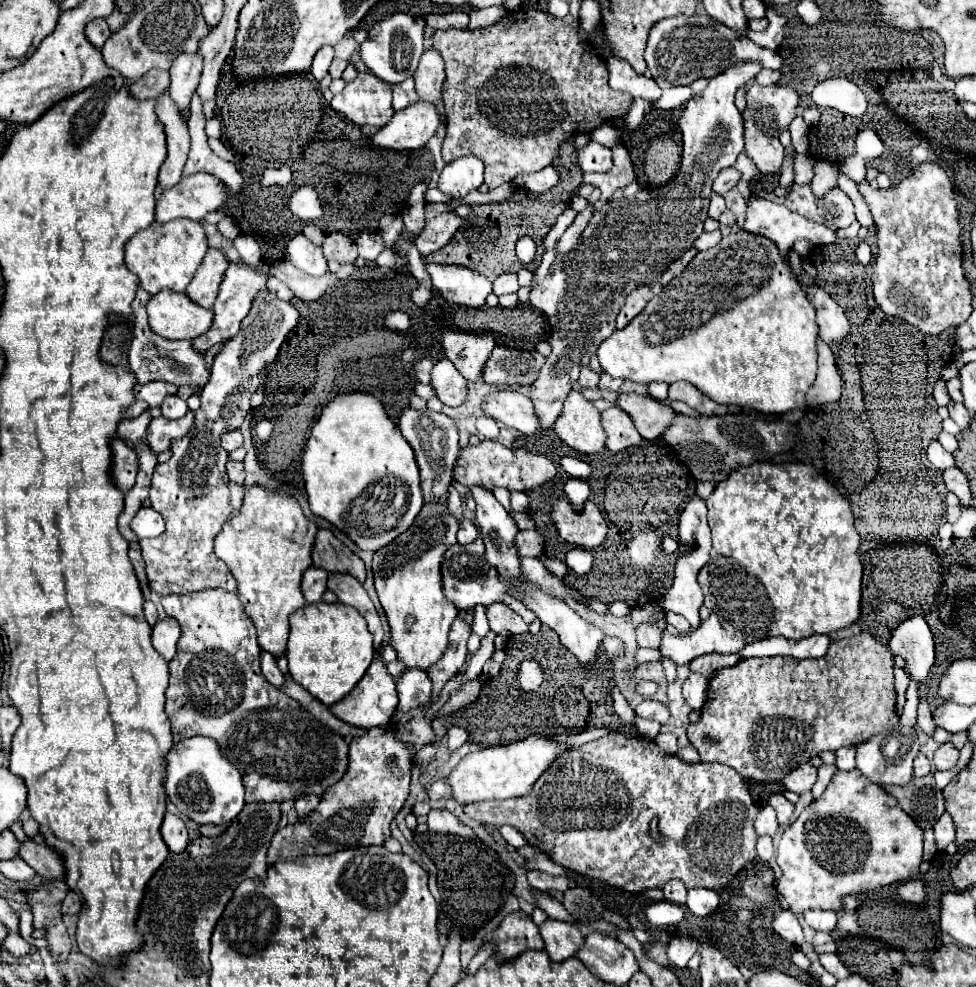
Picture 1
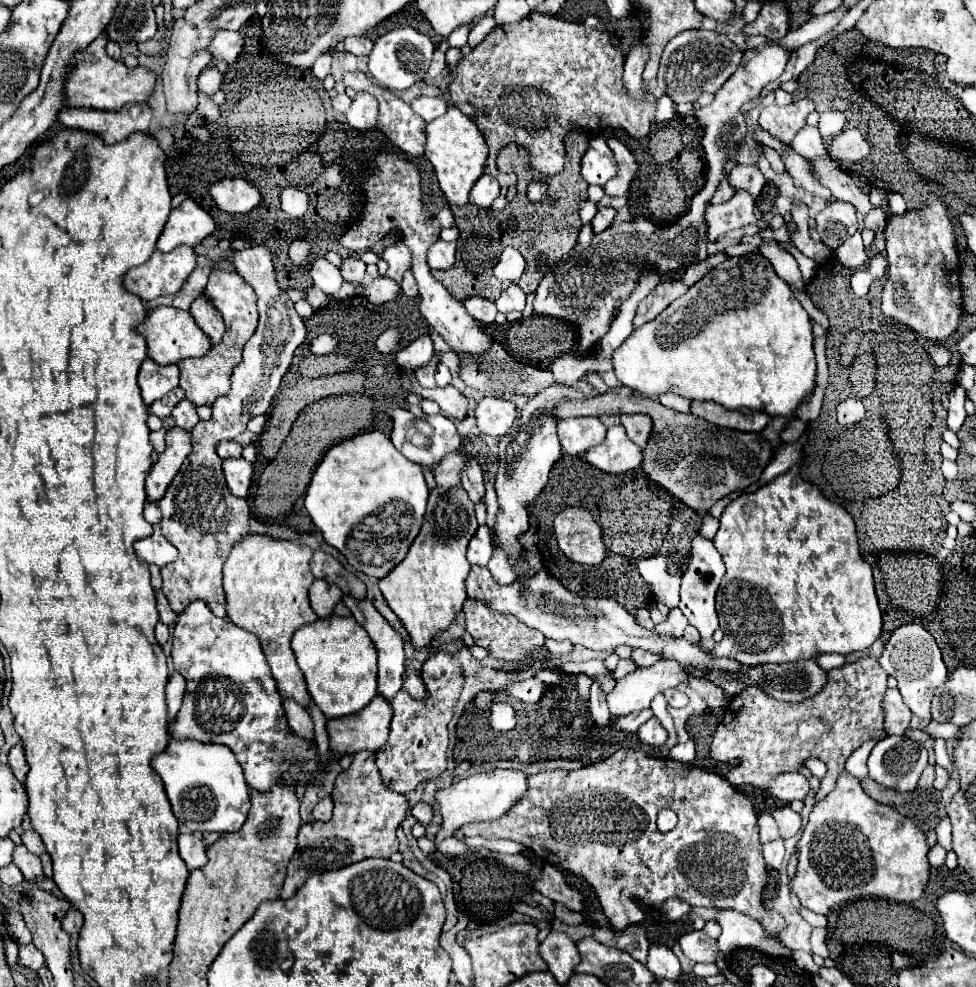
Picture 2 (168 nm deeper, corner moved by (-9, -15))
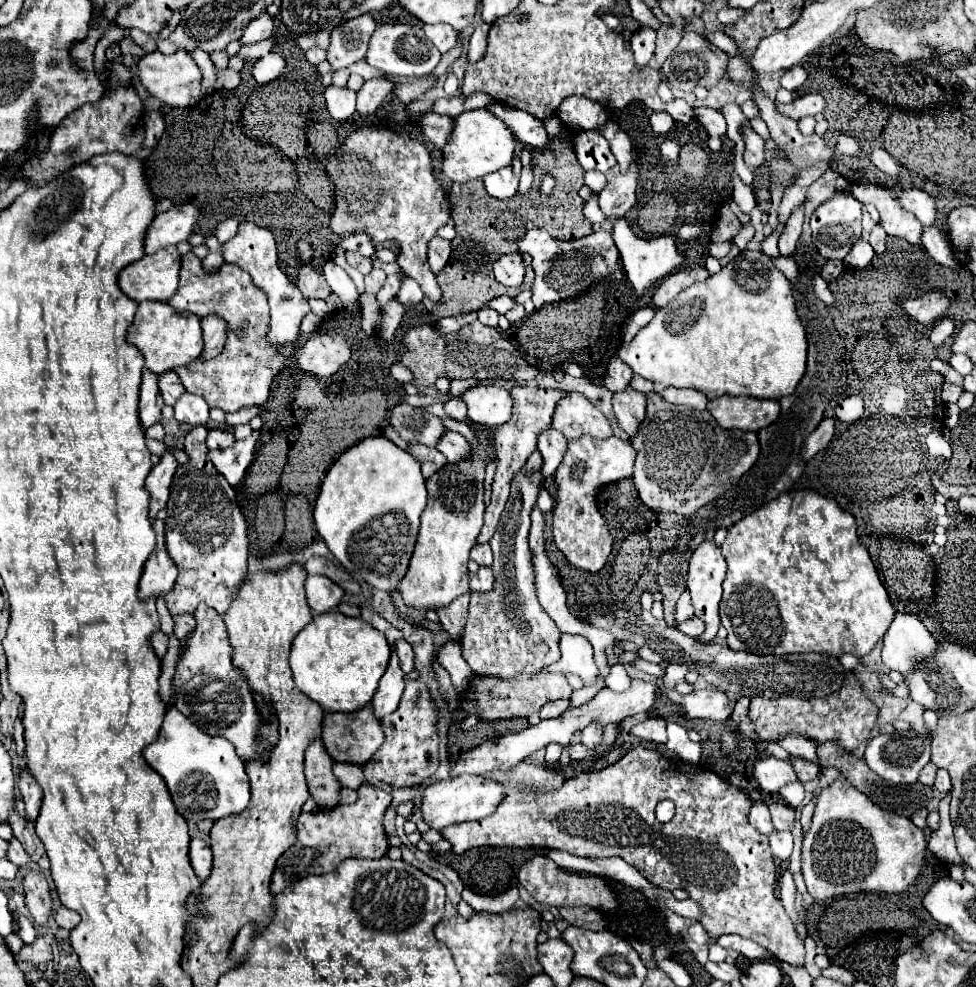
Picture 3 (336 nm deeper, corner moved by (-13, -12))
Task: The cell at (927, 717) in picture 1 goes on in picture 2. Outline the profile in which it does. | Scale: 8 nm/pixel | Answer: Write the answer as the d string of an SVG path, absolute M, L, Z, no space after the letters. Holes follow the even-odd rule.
M909 623L909 625L901 625L893 631L893 635L889 637L883 655L879 657L881 667L897 679L899 683L899 691L903 695L903 701L909 705L909 709L923 721L931 721L929 715L929 707L935 695L935 689L941 687L941 683L945 683L947 679L947 667L943 663L941 657L941 649L935 643L933 635L923 629L917 623Z

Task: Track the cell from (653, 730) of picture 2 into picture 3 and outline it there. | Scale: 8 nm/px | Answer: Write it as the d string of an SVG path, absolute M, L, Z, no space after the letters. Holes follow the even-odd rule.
M649 718L637 726L631 728L631 734L649 742L657 742L657 744L665 744L667 742L667 732L665 732L667 722L663 718Z

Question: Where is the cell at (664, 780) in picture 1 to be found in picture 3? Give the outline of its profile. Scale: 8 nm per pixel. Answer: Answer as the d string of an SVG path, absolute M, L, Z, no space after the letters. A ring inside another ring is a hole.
M637 746L613 766L599 772L581 772L579 776L565 780L563 786L555 792L539 792L523 786L511 788L507 790L505 800L501 800L493 816L467 824L453 824L453 828L443 828L441 836L451 844L455 854L463 854L479 846L539 846L565 850L575 856L619 856L627 864L635 866L651 884L663 890L685 886L691 898L695 898L701 906L699 922L715 940L723 934L739 934L773 952L777 960L789 966L805 966L803 942L799 940L789 914L781 906L781 900L775 898L775 862L767 836L757 832L747 820L751 804L753 802L739 788L723 782L715 772L687 762L673 762L661 756L657 750ZM663 798L673 798L677 804L677 814L667 824L661 824L655 818L655 806Z

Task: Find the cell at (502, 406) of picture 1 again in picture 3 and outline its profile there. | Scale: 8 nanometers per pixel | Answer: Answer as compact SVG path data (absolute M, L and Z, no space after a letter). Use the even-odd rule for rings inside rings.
M475 386L461 394L467 404L467 418L475 424L497 428L511 418L511 396L505 388Z

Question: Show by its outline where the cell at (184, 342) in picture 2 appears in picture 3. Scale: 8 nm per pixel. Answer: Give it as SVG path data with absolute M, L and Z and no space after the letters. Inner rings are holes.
M139 302L135 320L127 330L127 344L141 350L147 370L151 370L153 374L163 374L165 370L189 364L201 356L201 320L195 314L181 314L173 310L167 302Z

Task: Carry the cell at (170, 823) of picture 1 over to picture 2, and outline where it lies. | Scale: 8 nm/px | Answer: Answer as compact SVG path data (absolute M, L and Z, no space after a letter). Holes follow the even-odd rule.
M181 833L179 839L179 855L185 861L187 869L199 869L207 863L207 855L205 855L205 843L201 839L197 839L191 833Z

